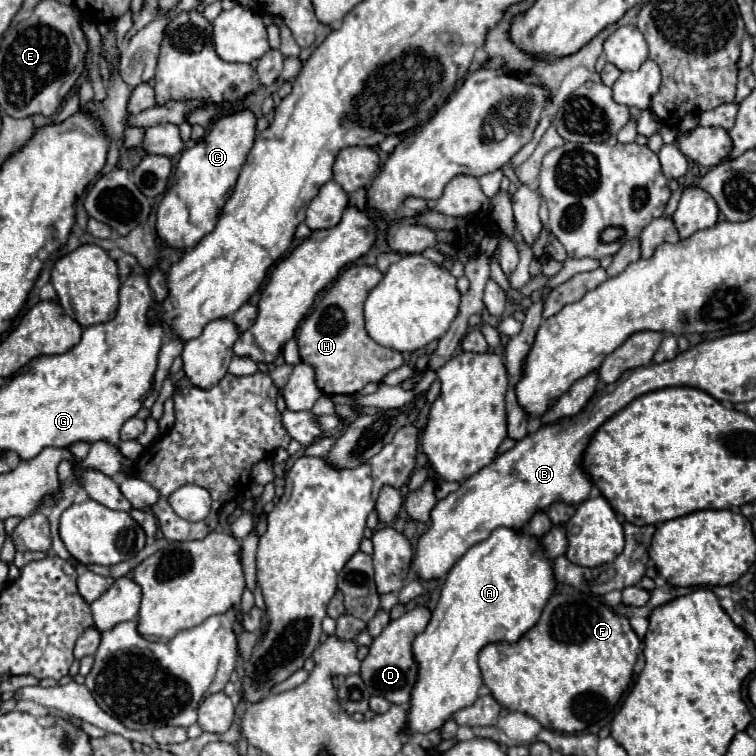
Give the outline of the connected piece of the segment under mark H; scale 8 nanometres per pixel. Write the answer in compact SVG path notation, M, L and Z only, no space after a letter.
M375 266L347 268L299 328L297 340L301 360L315 368L317 384L325 394L361 392L365 384L379 382L387 372L399 368L405 362L397 350L379 346L365 332L363 302L367 292L375 288L381 278L383 274Z

